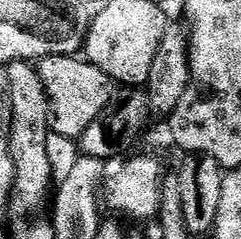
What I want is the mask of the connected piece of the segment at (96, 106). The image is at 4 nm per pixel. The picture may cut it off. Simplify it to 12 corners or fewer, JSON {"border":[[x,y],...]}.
{"border":[[86,58],[38,60],[51,131],[78,141],[101,117],[113,80]]}

